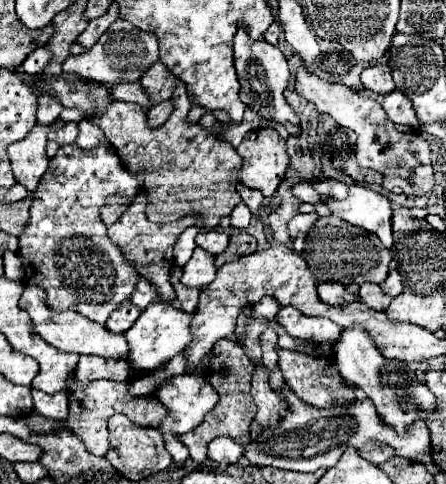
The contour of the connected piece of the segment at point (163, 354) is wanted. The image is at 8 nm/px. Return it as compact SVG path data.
M151 302L141 316L137 318L137 322L125 332L127 344L129 344L129 366L135 370L157 370L159 366L167 364L173 356L177 356L191 340L191 324L193 314L181 312L177 310L173 304L165 304L165 302Z

